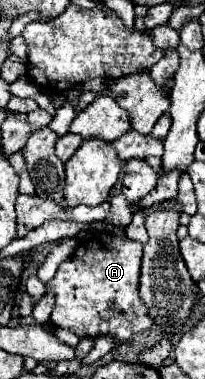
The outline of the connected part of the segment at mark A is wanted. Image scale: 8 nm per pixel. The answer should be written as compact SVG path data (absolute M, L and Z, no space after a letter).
M94 232L82 240L76 252L58 266L52 280L46 282L48 292L54 294L54 310L50 322L58 328L76 332L78 338L96 340L100 336L114 336L118 344L126 342L134 332L148 330L152 318L138 296L142 244L126 236L108 232Z

